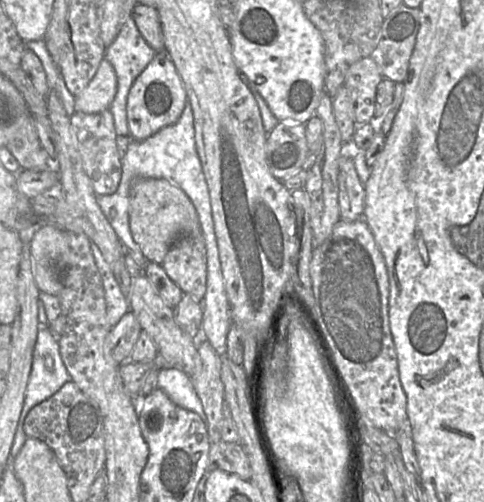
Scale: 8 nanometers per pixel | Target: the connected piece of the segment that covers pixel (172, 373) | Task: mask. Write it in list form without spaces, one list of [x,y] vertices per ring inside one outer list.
[[[177,367],[163,368],[158,371],[157,386],[175,405],[197,413],[206,423],[202,403],[185,372]]]

